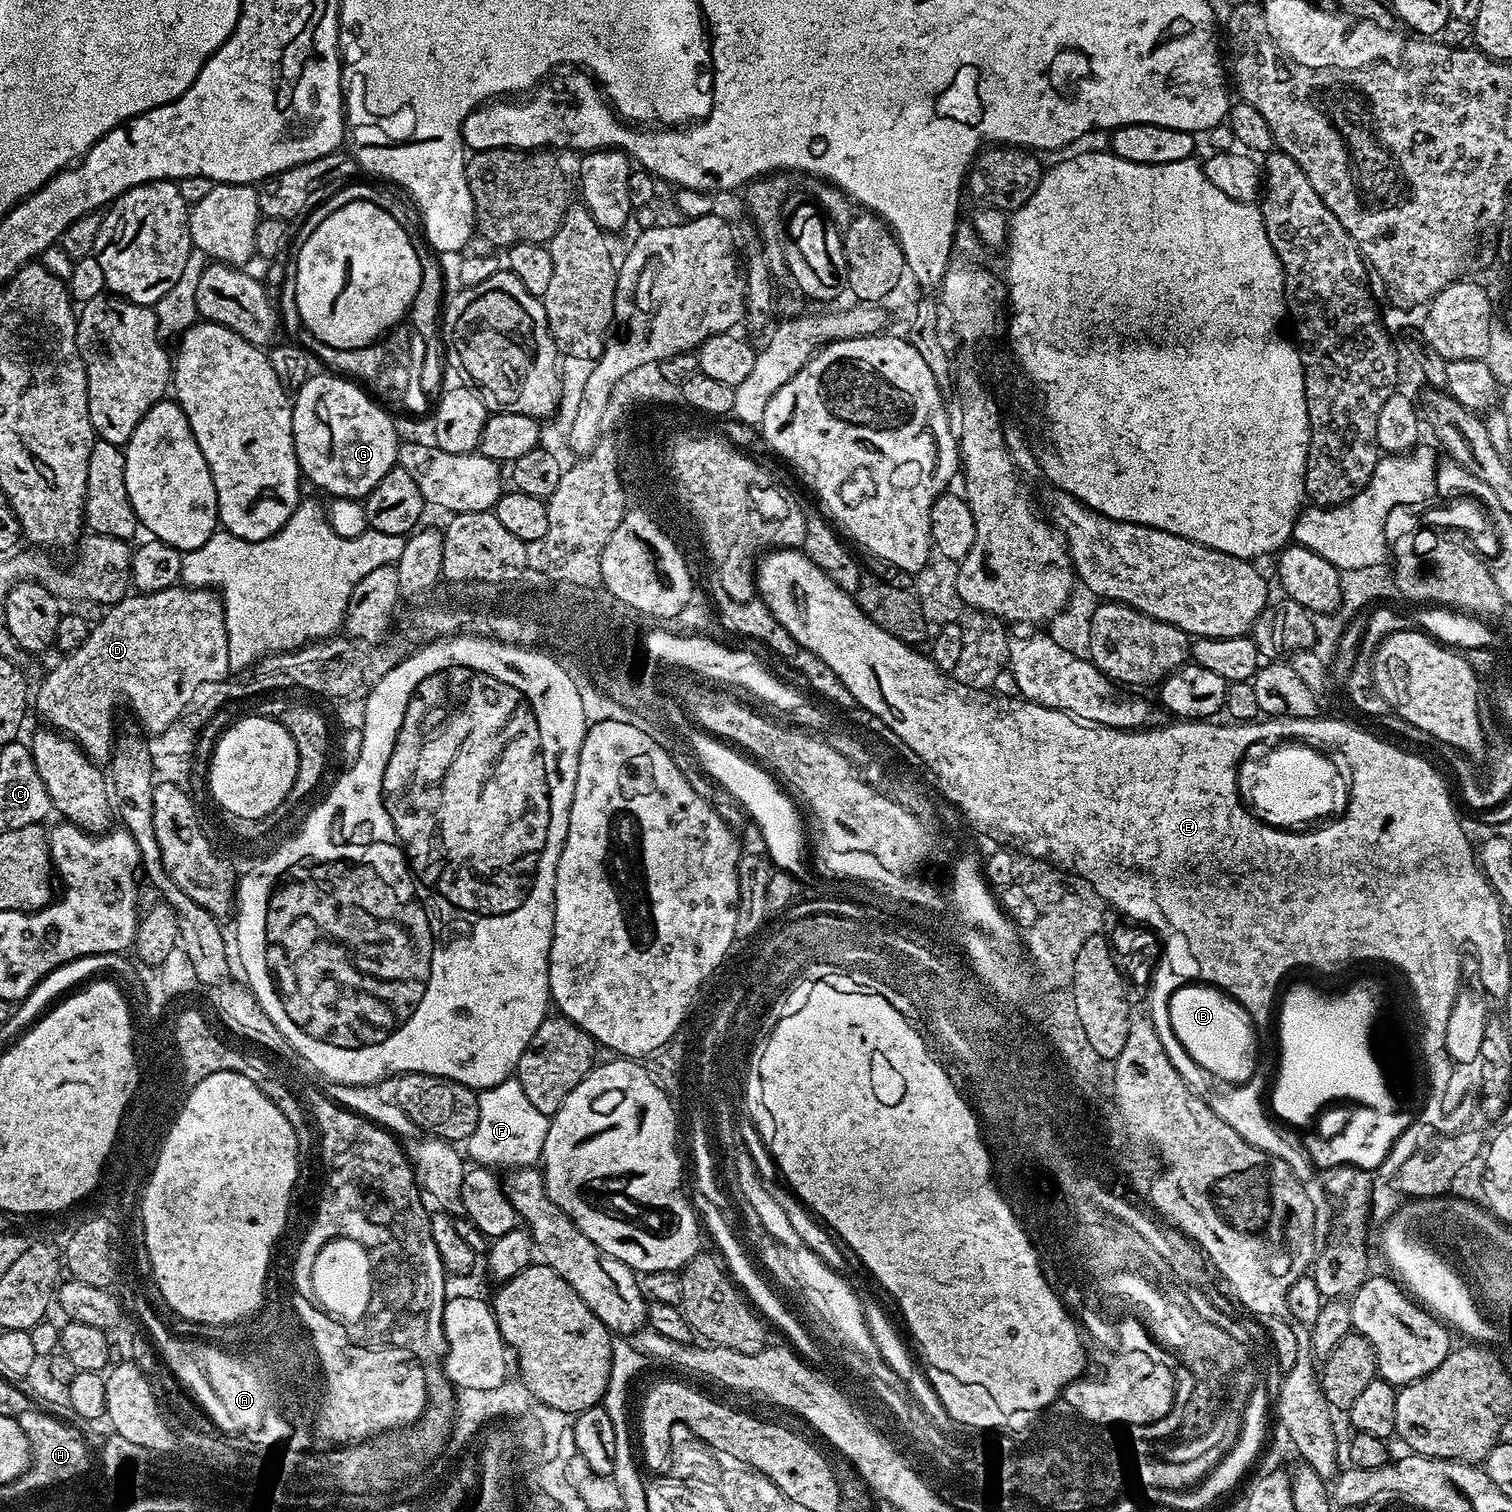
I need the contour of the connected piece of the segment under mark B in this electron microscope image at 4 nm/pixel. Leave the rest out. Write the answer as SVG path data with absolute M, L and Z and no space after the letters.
M1189 982L1176 988L1169 1000L1169 1022L1176 1040L1186 1048L1186 1053L1201 1070L1229 1076L1231 1079L1251 1079L1254 1058L1259 1058L1255 1050L1252 1015L1233 996L1216 988L1213 984Z

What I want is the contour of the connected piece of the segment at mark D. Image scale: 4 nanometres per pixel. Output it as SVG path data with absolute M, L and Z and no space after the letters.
M177 586L175 588L167 588L166 590L158 590L157 592L145 592L143 594L129 594L124 599L111 605L107 609L108 612L100 621L91 625L86 642L82 642L82 646L78 646L78 650L61 655L60 661L49 670L44 676L44 681L40 684L40 689L34 692L34 708L37 708L53 729L59 733L67 734L75 740L89 759L95 762L107 761L112 755L114 747L114 733L116 728L116 703L119 702L120 696L125 696L132 703L132 708L136 711L138 719L144 723L143 731L148 734L157 732L165 732L170 725L177 723L181 719L180 716L192 704L192 699L196 696L196 691L203 689L209 684L215 684L217 681L223 680L229 675L228 666L228 635L226 634L226 618L224 617L224 601L220 599L215 591L206 588L189 588L187 586Z

